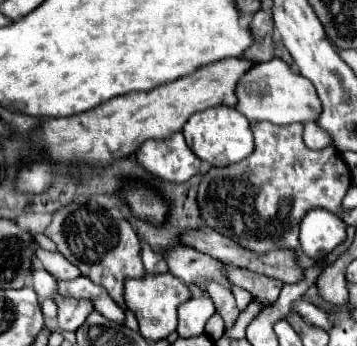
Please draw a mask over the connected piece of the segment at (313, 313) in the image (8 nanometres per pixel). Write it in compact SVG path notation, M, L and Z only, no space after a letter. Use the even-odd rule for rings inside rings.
M295 300L291 306L293 306L293 310L295 310L301 318L305 318L309 324L319 326L319 328L323 328L323 330L333 328L333 322L329 322L327 312L321 310L321 308L317 308L315 304L305 302L305 300Z

